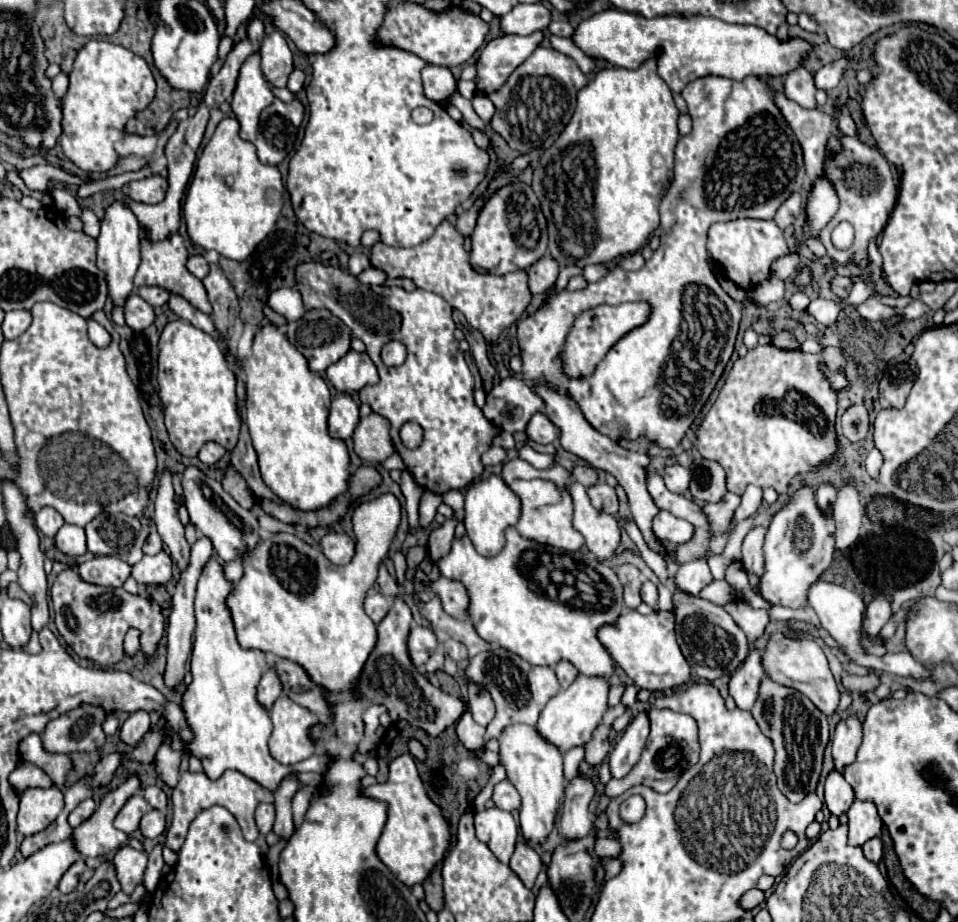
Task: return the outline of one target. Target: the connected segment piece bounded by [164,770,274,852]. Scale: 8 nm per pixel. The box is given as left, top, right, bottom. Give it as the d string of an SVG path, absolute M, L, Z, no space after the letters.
M226 770L218 780L210 780L204 772L198 772L198 774L192 774L192 772L184 772L180 776L180 782L176 784L174 792L172 792L172 810L174 810L174 818L172 818L172 826L168 828L166 832L166 842L164 846L170 848L172 852L178 852L180 846L184 844L184 838L186 838L186 832L188 832L188 826L190 822L196 818L196 814L200 810L206 810L210 806L224 806L228 808L242 832L244 832L244 838L248 842L254 842L256 840L256 822L254 822L254 808L258 802L274 802L274 796L270 790L262 788L258 782L254 782L252 778L244 776L242 772L238 770Z

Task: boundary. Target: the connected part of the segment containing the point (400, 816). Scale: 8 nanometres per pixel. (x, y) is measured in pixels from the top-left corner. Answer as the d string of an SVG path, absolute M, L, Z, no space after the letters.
M402 754L394 758L388 766L388 780L384 784L372 784L370 788L362 788L362 794L388 806L388 820L376 844L378 858L406 886L424 882L430 870L444 858L444 852L450 844L450 828L440 808L426 796L412 754Z

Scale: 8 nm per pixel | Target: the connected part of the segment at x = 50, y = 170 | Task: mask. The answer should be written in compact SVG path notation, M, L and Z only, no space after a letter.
M52 164L34 166L34 168L19 171L19 175L24 183L35 191L48 189L50 180L58 180L64 184L84 184L84 180L80 180L78 176L72 176Z

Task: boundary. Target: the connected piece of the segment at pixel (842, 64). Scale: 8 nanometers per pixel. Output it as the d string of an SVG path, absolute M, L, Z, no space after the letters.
M840 58L832 64L826 64L824 68L820 68L816 74L814 74L814 84L816 88L820 90L830 90L830 88L836 88L844 70L846 70L846 58Z

